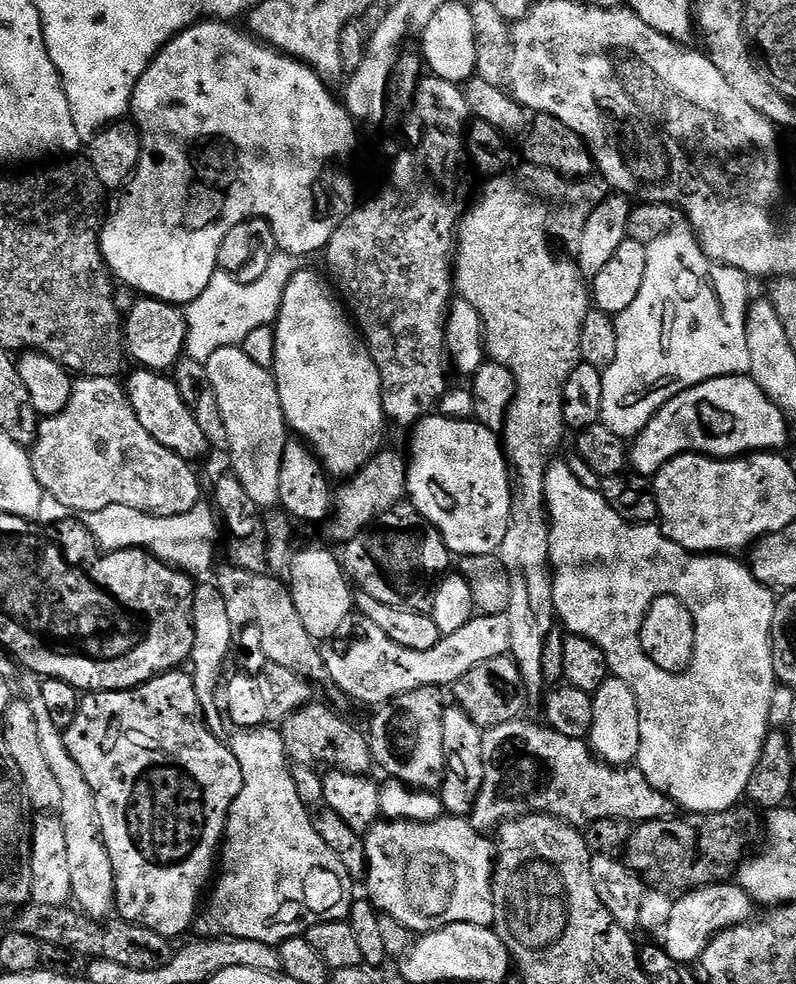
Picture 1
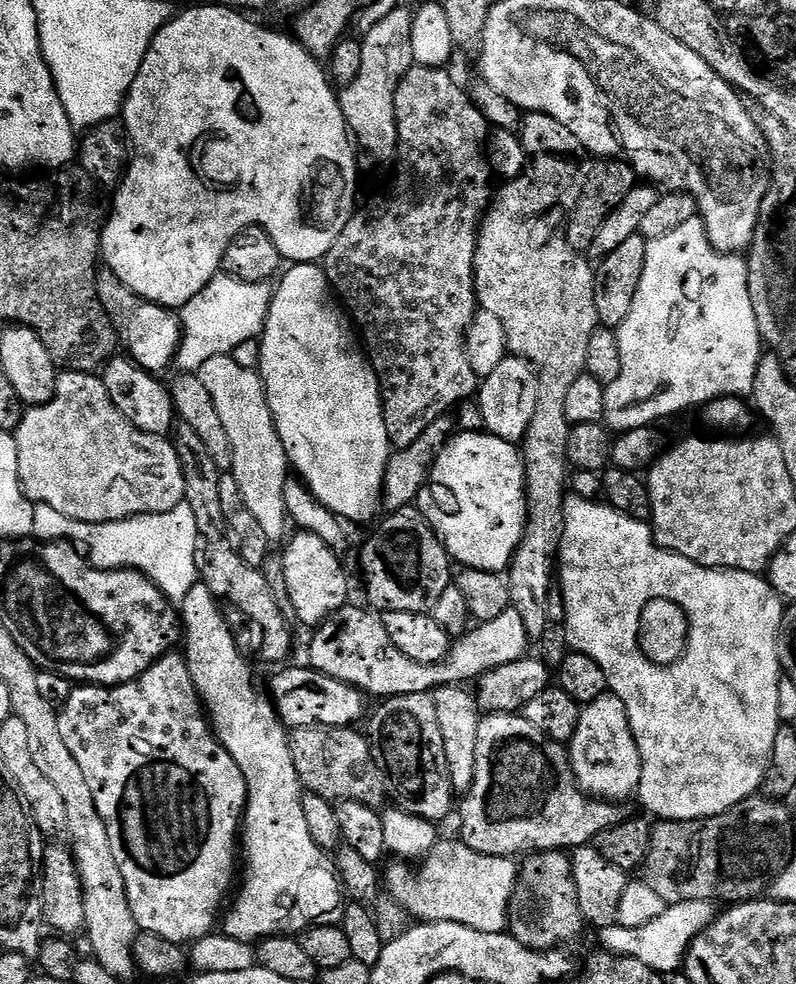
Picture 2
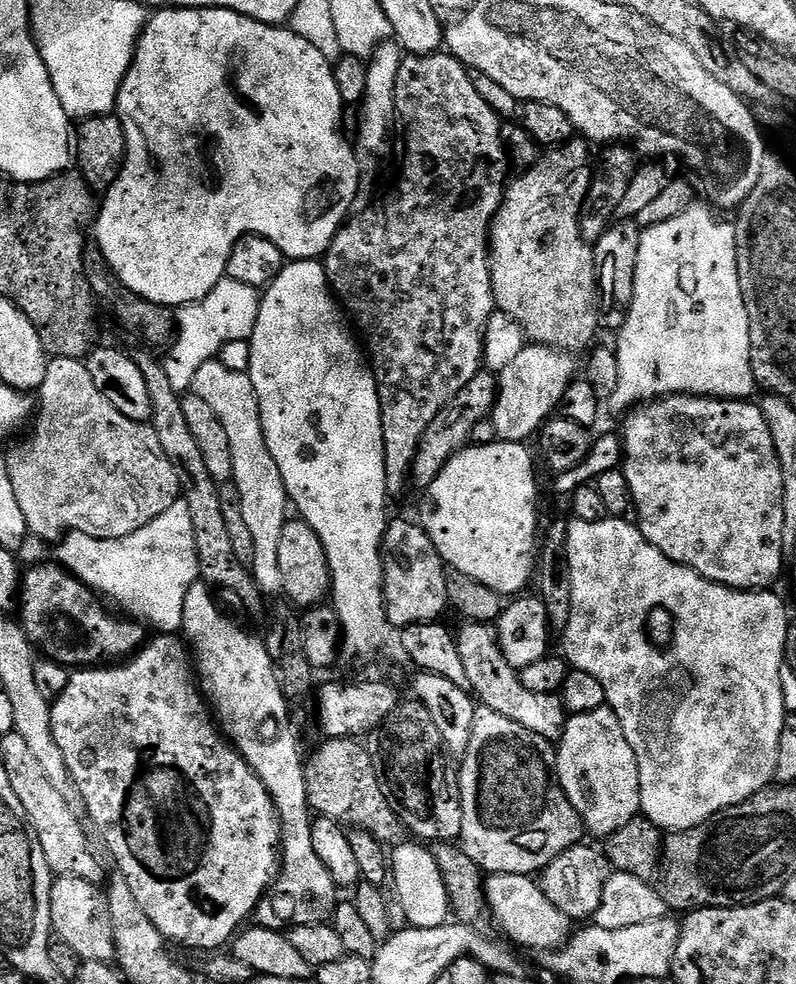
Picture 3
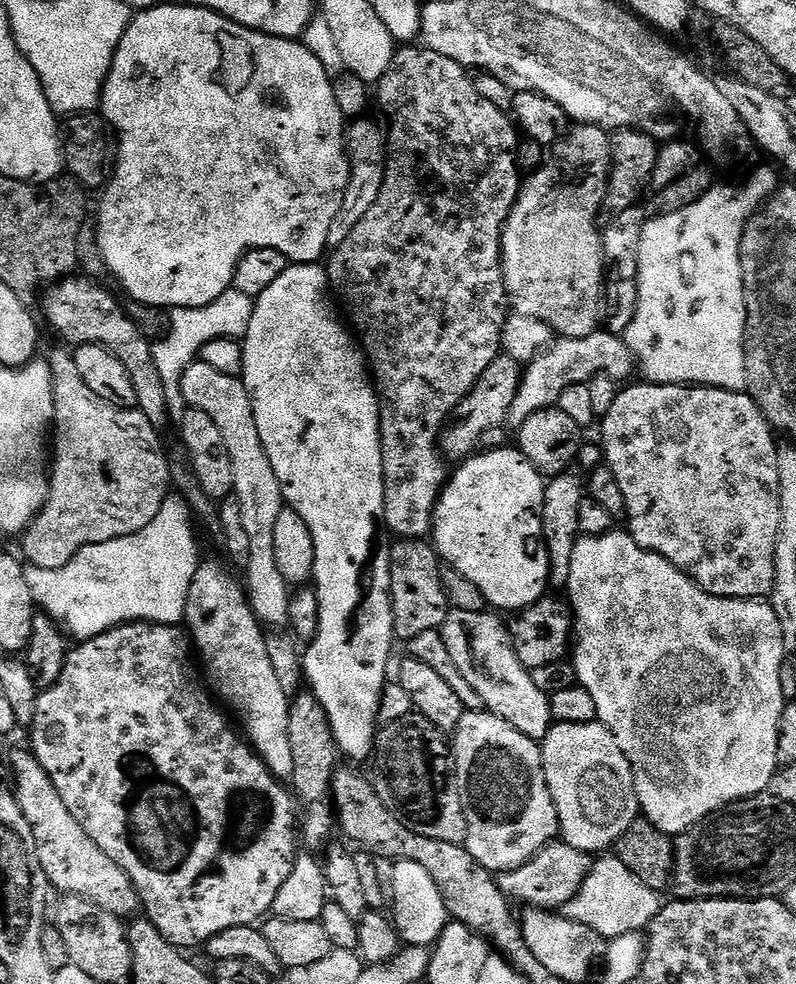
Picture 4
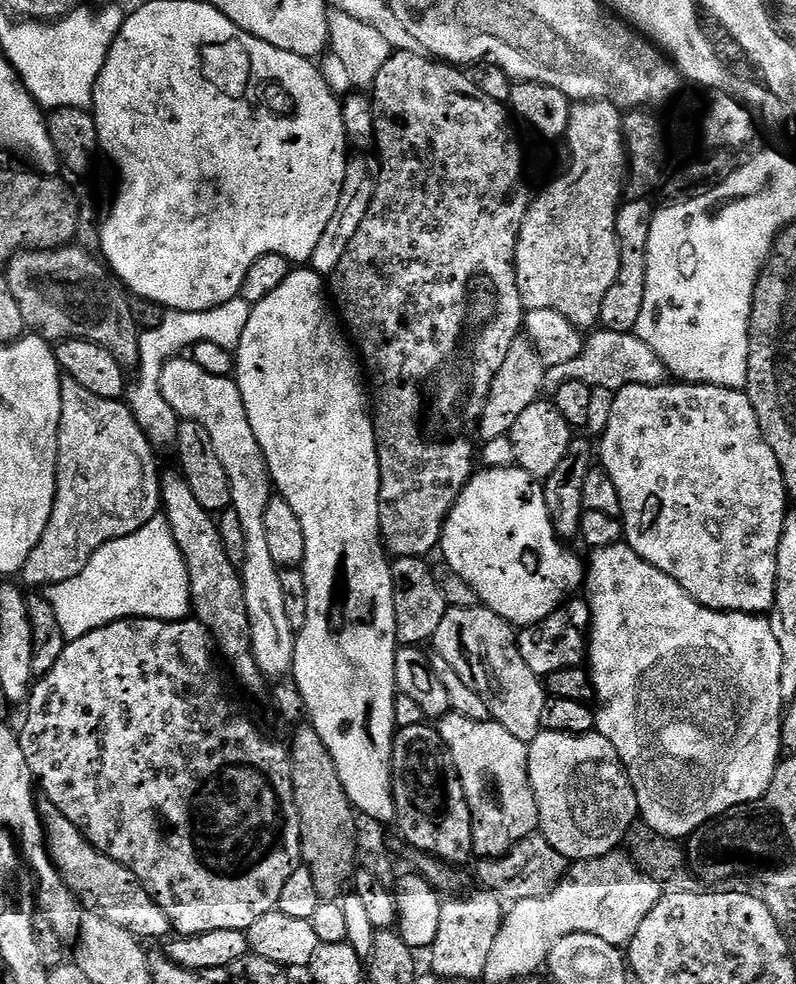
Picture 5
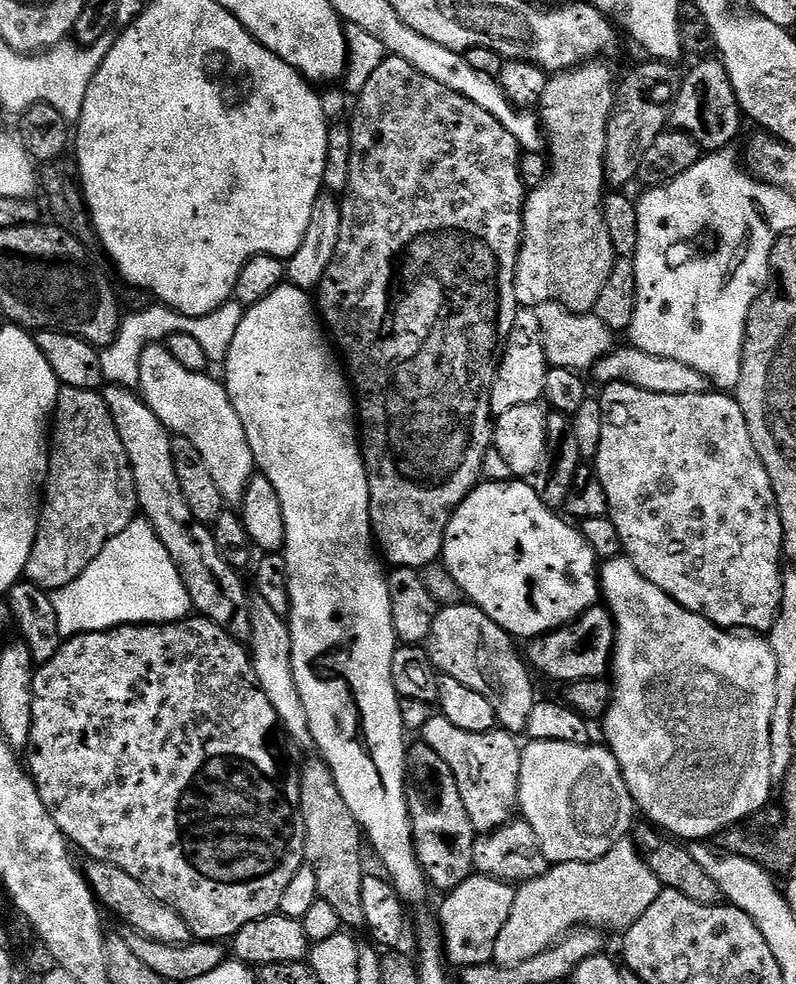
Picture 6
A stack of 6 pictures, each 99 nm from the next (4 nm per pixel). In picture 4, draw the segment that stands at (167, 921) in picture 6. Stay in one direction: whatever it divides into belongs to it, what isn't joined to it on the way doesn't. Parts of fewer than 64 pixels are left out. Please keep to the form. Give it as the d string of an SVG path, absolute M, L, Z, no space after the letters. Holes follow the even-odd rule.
M27 747L16 748L9 754L12 763L12 776L16 779L14 795L26 822L30 822L30 834L34 834L34 846L38 850L38 862L42 862L42 870L46 874L49 885L57 888L57 893L66 896L81 896L94 906L106 910L110 914L121 918L132 918L141 911L140 896L130 878L86 834L86 830L70 814L69 808L62 803L58 790L54 790L54 782L50 782L50 774L42 770L42 762L34 758L34 754Z

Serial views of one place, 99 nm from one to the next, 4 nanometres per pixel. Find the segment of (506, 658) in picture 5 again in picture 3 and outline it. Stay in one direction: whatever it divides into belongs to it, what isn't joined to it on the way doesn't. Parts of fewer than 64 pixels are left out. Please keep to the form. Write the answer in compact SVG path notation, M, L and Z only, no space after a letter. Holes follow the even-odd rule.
M464 622L455 633L458 654L462 654L462 667L466 670L466 678L470 678L470 689L475 699L483 707L502 714L502 718L510 718L510 722L518 722L518 726L526 726L530 734L538 734L547 740L558 742L564 733L569 715L564 711L559 695L534 694L522 686L517 669L506 662L496 640L495 631L487 624Z

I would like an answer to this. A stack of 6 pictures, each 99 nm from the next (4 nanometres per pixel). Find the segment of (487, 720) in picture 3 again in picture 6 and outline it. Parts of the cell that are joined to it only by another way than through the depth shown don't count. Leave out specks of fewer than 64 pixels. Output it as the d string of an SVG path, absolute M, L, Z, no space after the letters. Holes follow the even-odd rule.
M434 714L426 722L423 743L430 745L443 758L446 766L454 770L458 794L466 802L466 814L477 833L491 834L517 815L520 803L520 754L522 744L513 733L503 730L467 732L458 730L454 722Z

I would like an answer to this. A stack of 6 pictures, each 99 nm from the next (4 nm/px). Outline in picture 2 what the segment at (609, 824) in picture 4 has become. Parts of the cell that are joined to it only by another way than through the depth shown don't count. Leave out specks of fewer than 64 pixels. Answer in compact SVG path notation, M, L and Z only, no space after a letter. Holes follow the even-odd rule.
M605 694L602 698L583 705L574 738L570 741L572 772L581 792L604 800L624 800L640 786L640 751L634 742L626 706L617 696Z

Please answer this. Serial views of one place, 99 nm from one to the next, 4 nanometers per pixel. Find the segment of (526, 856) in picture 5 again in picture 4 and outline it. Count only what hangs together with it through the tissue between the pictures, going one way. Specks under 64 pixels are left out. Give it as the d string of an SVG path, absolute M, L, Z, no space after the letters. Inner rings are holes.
M553 842L547 844L537 856L530 858L530 862L509 872L499 873L496 884L509 901L521 900L521 905L541 910L560 910L576 897L582 882L586 882L593 863L593 857L589 853L574 850L574 846L563 842Z

